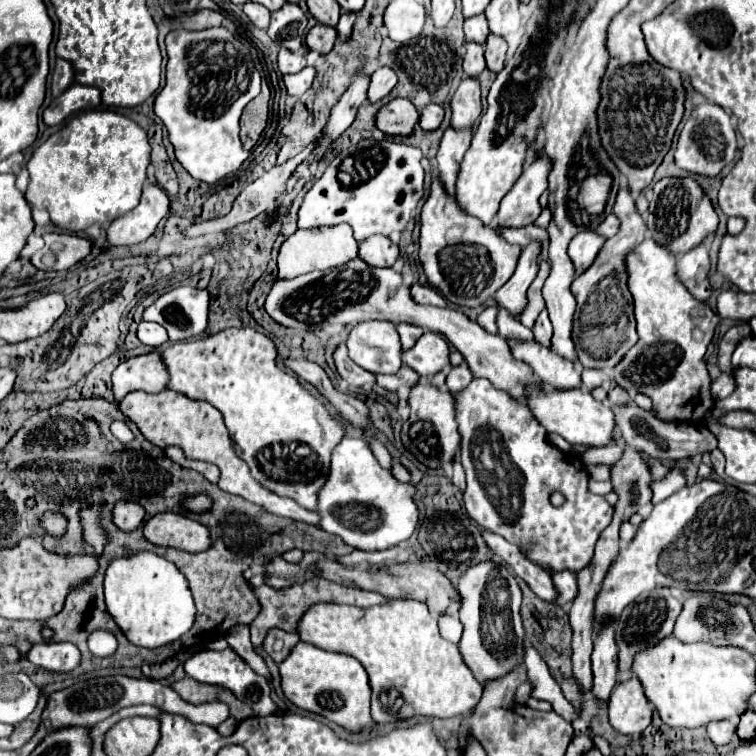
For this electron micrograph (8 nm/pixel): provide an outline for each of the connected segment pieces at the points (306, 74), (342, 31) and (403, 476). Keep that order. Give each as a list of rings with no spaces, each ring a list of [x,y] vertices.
[[[305,67],[305,69],[301,69],[299,73],[285,75],[285,77],[283,77],[289,95],[295,95],[295,97],[301,97],[301,95],[311,87],[313,79],[315,79],[315,69],[313,69],[313,67]]]
[[[343,13],[339,23],[337,23],[337,33],[339,37],[345,41],[351,37],[351,29],[353,29],[353,21],[355,21],[355,13]]]
[[[393,459],[393,463],[391,463],[391,473],[393,473],[393,477],[395,477],[397,481],[403,481],[403,483],[411,481],[411,473],[409,473],[409,469],[403,467],[403,465],[401,465],[399,461],[395,461],[395,459]]]

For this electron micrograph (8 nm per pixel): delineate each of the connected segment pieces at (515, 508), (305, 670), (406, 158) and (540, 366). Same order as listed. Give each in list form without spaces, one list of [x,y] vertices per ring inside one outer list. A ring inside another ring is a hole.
[[[473,379],[467,389],[453,397],[461,433],[459,457],[467,475],[467,489],[463,493],[467,515],[481,527],[503,535],[517,547],[523,547],[533,563],[547,563],[555,571],[583,569],[593,557],[593,549],[601,531],[613,519],[613,507],[605,501],[605,497],[589,493],[589,473],[585,463],[575,455],[563,453],[551,445],[545,427],[533,417],[529,407],[513,399],[507,391],[495,389],[487,379]],[[553,491],[561,491],[565,495],[567,501],[561,507],[551,505],[549,495]]]
[[[299,641],[291,655],[279,665],[279,673],[285,697],[299,709],[317,713],[327,721],[349,729],[351,733],[375,727],[375,721],[371,717],[369,677],[357,659],[343,653],[327,653]]]
[[[363,139],[331,159],[323,177],[305,193],[299,209],[299,227],[349,223],[361,243],[371,235],[403,231],[423,197],[421,151],[395,141]]]
[[[511,339],[509,347],[513,357],[525,361],[543,383],[549,383],[551,387],[561,387],[561,389],[581,387],[579,369],[571,361],[539,345],[535,339],[523,341],[523,343],[515,343],[515,339]]]

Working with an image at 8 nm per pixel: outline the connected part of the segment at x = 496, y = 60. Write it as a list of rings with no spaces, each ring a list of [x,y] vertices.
[[[489,35],[487,45],[485,45],[487,69],[493,73],[499,73],[505,65],[505,53],[507,53],[507,43],[495,35]]]

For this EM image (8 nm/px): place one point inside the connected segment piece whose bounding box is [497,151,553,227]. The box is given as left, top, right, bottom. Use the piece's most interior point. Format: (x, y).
(520, 206)

